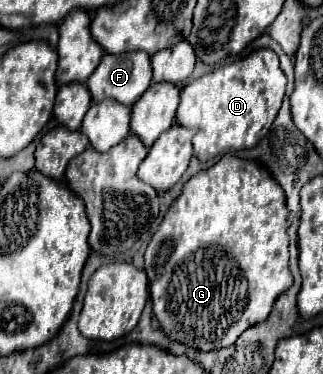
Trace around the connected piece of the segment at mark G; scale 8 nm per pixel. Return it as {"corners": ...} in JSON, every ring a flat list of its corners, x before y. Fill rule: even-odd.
{"corners":[[226,154,222,156,214,166,210,166,208,170,202,170,198,174,194,174,182,194,172,202,170,210,166,212,160,228,156,230,156,234,152,236,148,248,146,248,146,264,144,264,144,270,148,274,148,280,150,280,150,296,152,296,152,304,154,304,154,316,156,320,160,322,160,328,162,332,170,338,170,340,176,340,180,344,186,344,186,346,192,346,200,352,208,352,208,350,218,350,218,348,226,348,226,346,232,346,238,336,258,324,258,322,264,322,272,310,272,304,274,300,286,292,292,284,292,274,290,274,290,268,288,268,288,208,286,208,286,198,284,198,284,192,282,188,276,184,276,180,270,176,270,172,266,172,264,166,256,164,256,162,250,162,250,160,242,160,238,156,232,156,232,154]]}

